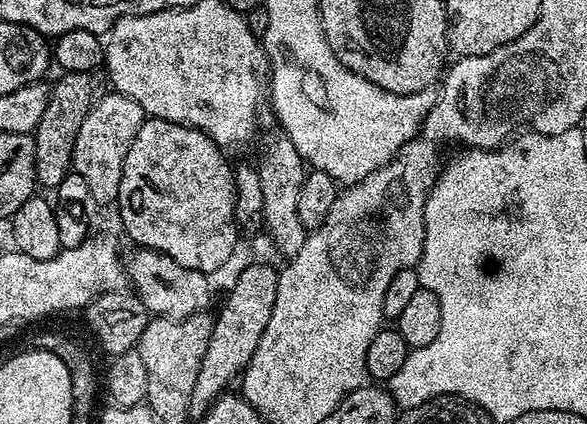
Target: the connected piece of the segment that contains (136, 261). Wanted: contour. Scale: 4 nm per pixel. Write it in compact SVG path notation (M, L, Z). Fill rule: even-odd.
M136 248L133 251L133 254L126 258L126 278L130 286L132 282L131 289L142 300L149 315L179 320L209 309L208 301L212 298L209 275L194 268L182 268L178 260L170 260L170 256L157 250Z

